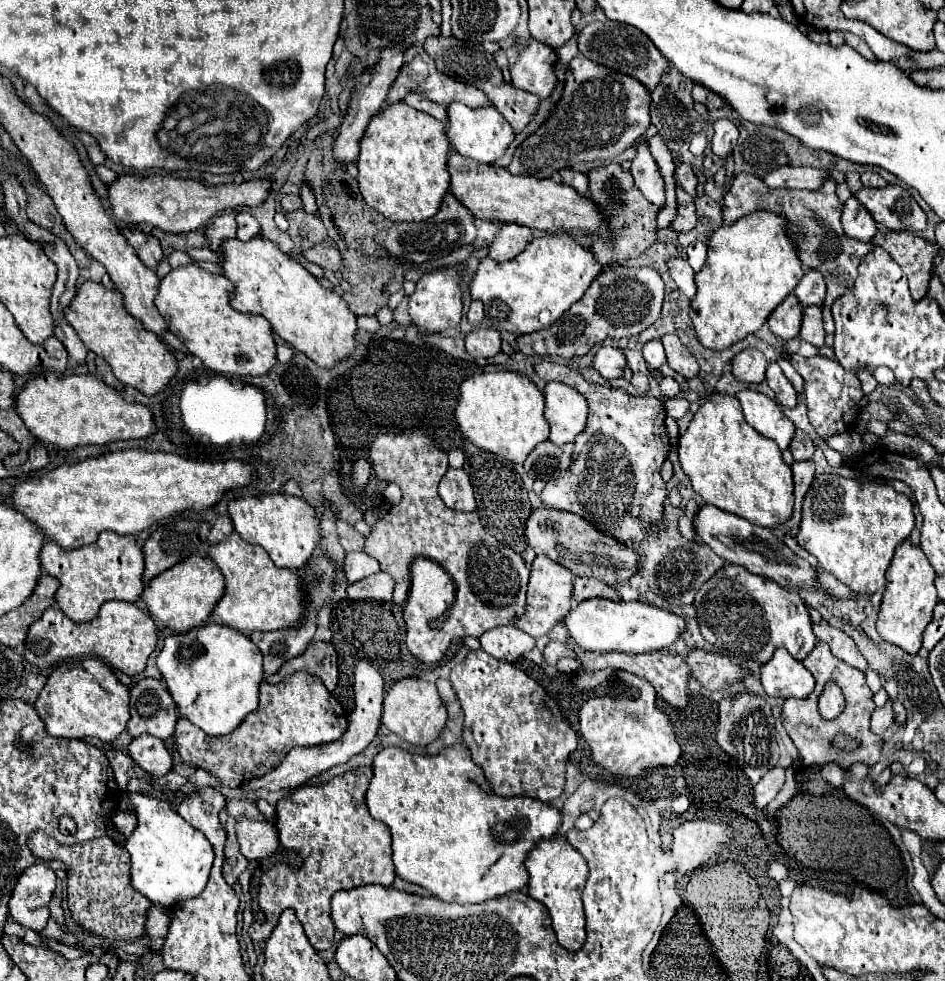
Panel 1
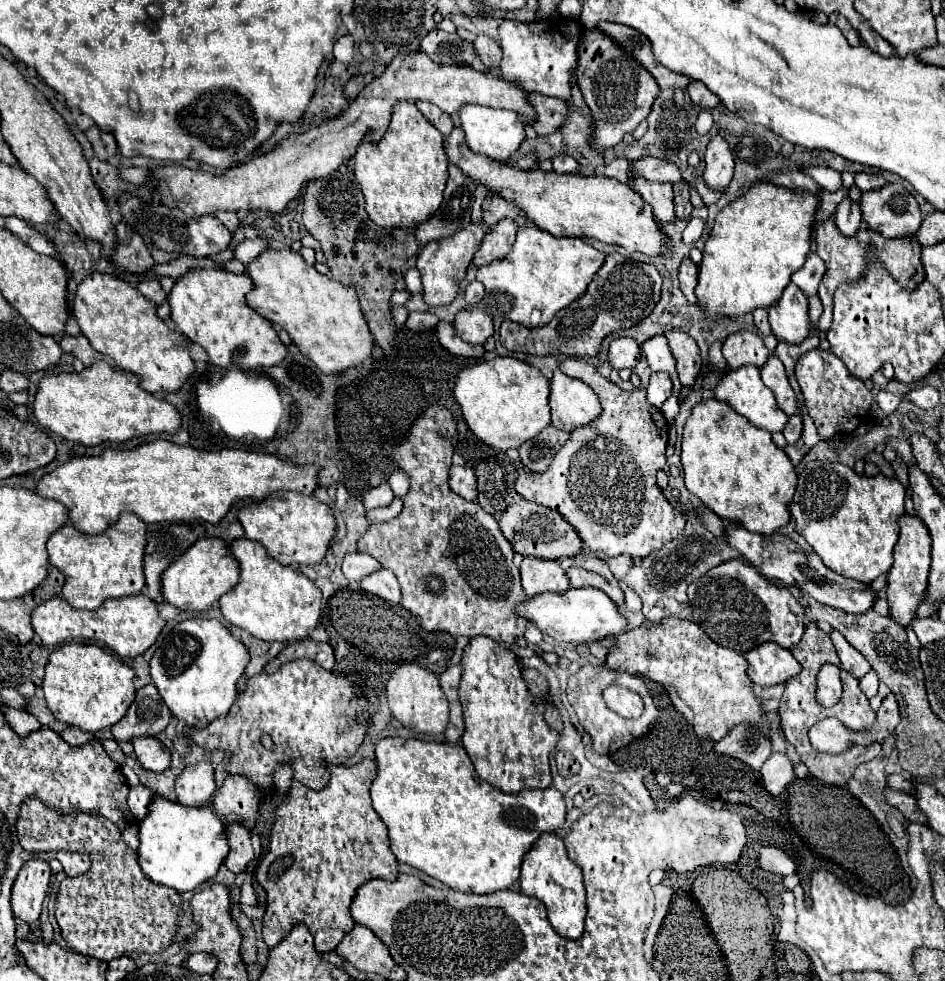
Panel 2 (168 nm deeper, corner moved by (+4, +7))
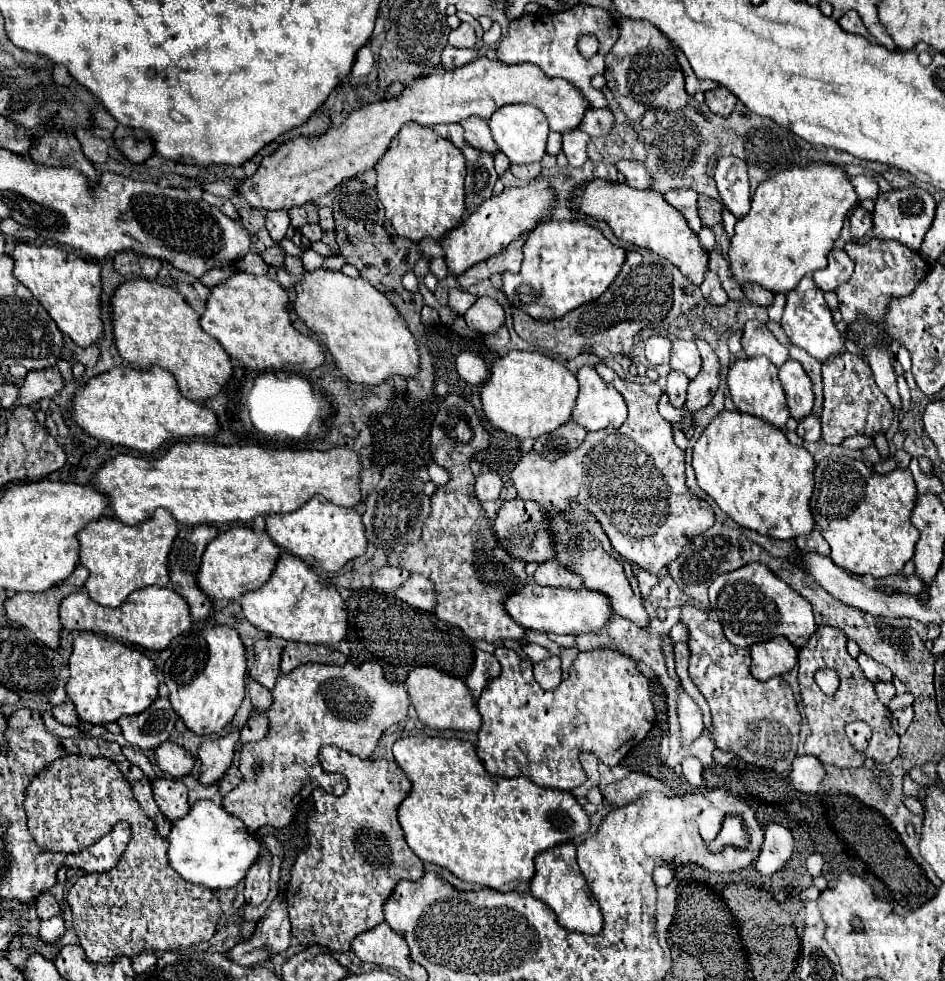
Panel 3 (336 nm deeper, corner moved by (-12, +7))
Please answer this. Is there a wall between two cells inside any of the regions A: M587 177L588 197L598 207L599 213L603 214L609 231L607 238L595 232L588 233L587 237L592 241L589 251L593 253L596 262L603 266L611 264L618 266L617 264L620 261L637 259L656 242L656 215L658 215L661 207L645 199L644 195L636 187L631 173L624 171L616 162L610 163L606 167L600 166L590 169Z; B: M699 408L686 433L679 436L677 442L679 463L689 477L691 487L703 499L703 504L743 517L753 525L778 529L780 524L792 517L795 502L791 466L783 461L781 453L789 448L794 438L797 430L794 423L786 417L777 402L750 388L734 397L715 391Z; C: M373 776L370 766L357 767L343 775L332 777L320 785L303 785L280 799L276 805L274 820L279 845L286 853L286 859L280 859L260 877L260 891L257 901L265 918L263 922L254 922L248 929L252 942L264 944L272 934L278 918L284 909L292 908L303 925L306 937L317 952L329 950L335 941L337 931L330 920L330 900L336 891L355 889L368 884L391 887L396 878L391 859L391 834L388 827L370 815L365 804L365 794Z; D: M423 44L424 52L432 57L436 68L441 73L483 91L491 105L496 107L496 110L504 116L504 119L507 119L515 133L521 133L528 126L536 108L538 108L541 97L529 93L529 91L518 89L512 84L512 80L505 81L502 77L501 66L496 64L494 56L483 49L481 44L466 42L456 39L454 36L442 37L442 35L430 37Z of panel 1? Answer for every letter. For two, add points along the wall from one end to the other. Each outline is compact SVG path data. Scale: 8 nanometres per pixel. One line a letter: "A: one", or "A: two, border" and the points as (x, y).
A: one
B: two, border (734, 396), (739, 400), (745, 420), (762, 435), (772, 440), (781, 450)
C: one
D: one

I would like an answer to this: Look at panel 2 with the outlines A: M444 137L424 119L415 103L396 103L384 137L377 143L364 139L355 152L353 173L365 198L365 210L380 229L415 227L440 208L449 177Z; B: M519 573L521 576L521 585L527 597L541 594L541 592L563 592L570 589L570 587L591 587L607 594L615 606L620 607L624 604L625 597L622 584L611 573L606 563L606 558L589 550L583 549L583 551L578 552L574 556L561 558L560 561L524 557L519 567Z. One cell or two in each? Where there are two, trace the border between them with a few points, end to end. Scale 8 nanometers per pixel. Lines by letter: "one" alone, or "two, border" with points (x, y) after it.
A: one
B: two, border (559, 561), (558, 563), (567, 575), (570, 586)

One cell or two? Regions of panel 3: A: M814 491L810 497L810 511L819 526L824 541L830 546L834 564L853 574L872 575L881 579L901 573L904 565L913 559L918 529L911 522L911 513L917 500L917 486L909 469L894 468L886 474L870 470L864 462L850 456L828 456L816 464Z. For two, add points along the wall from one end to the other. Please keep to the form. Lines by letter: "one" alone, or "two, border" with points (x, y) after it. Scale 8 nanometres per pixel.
A: one

